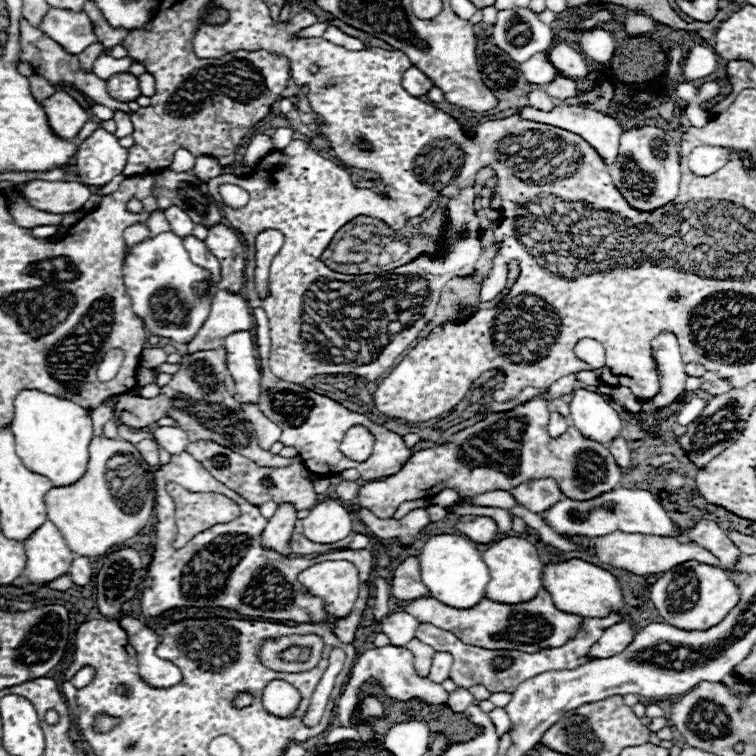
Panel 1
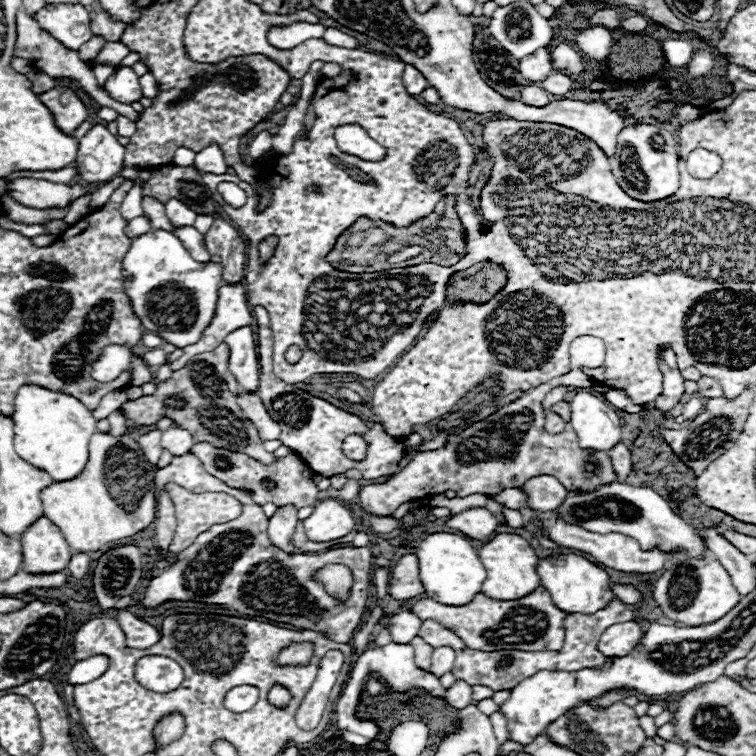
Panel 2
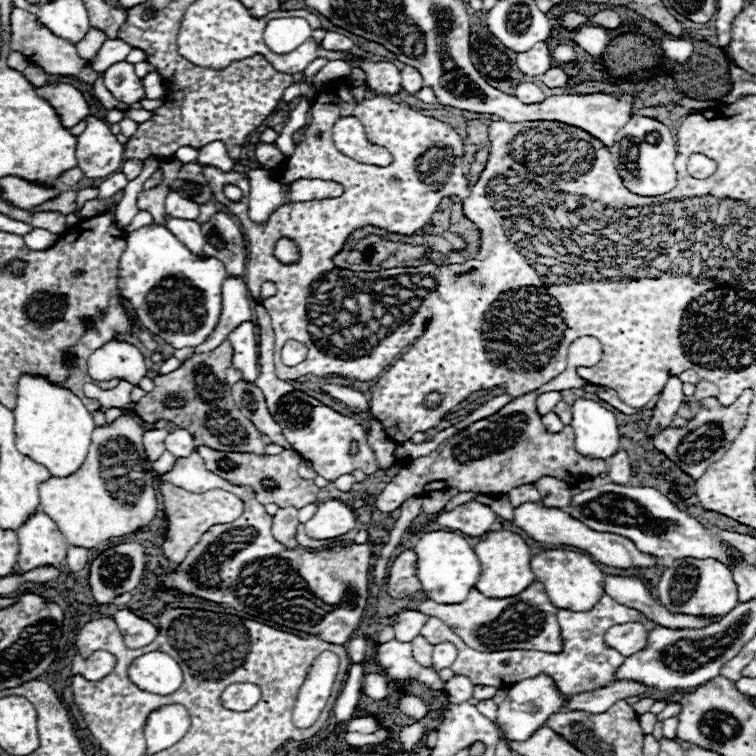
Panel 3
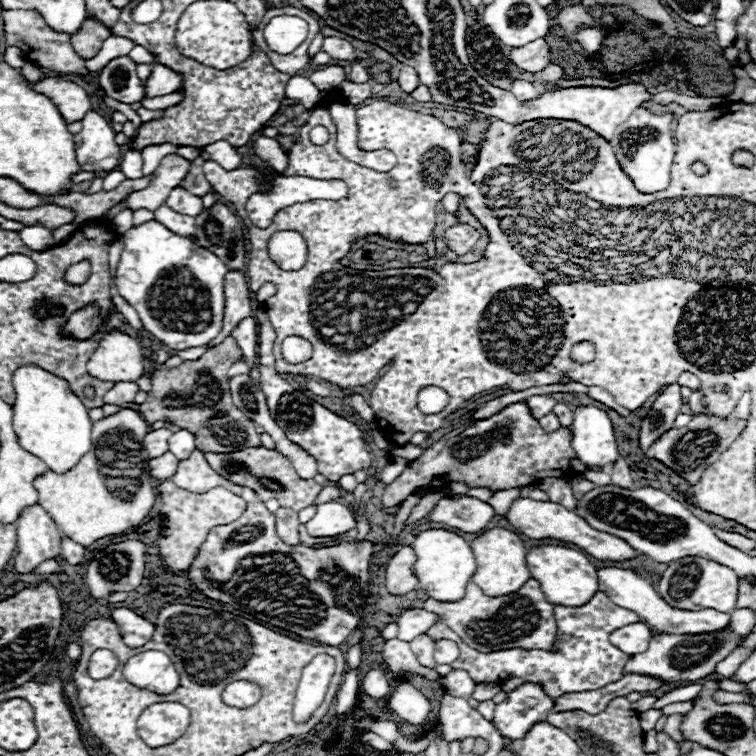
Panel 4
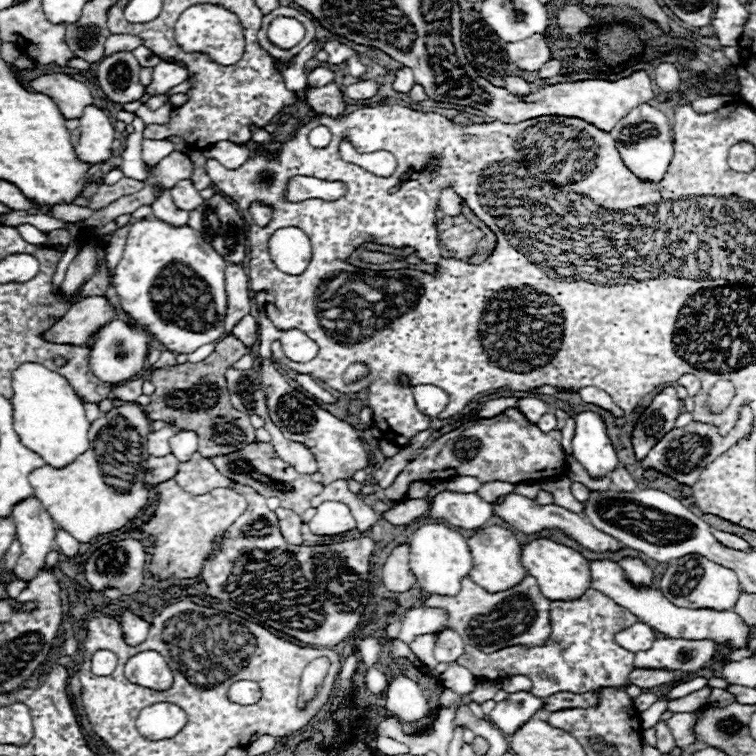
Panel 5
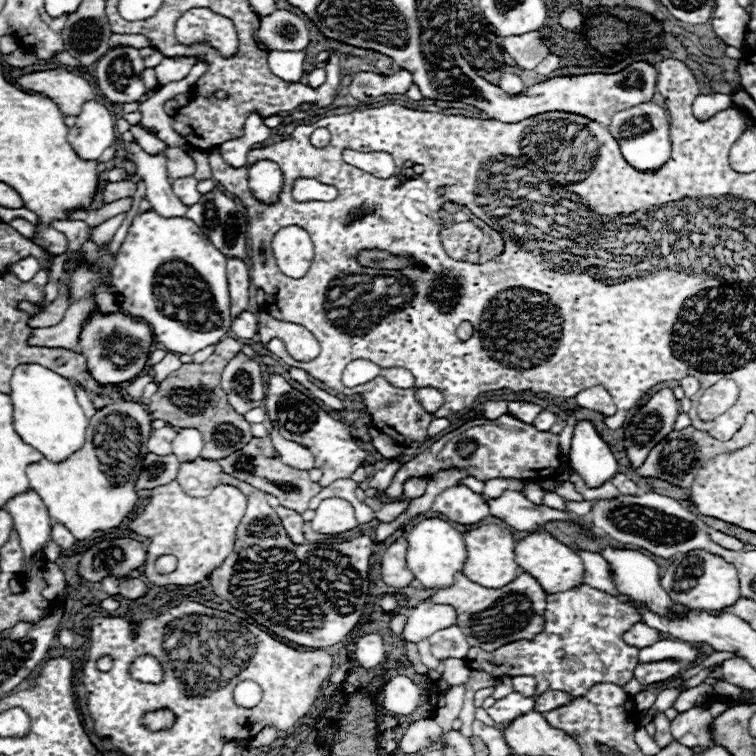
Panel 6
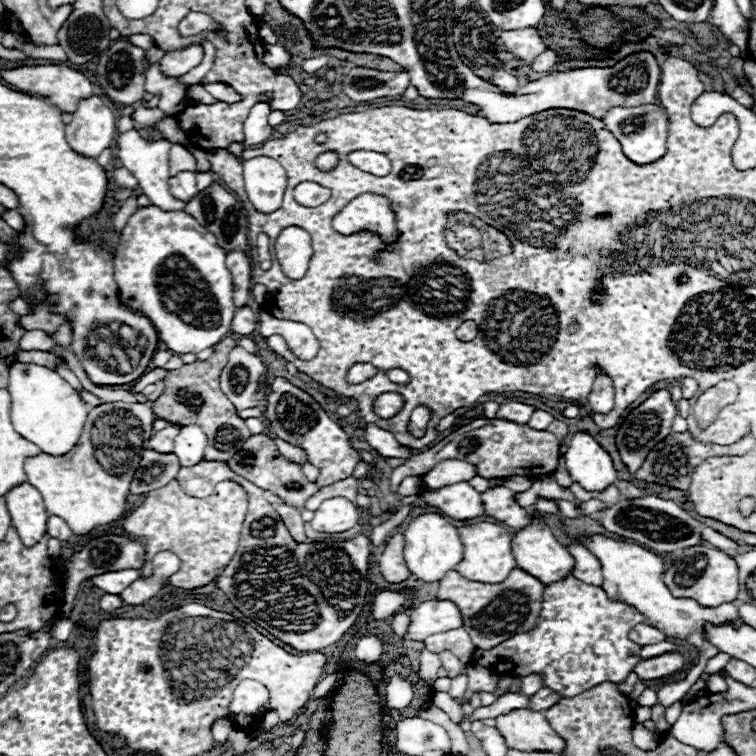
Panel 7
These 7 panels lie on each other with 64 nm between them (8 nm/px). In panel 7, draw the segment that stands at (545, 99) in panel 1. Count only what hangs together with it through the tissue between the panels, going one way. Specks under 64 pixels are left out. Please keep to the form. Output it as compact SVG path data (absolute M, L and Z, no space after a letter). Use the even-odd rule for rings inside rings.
M496 72L496 74L494 74L492 84L496 84L502 92L508 92L508 94L512 94L514 90L518 90L518 88L520 88L518 78L516 78L516 76L512 76L512 74L508 74L508 72Z

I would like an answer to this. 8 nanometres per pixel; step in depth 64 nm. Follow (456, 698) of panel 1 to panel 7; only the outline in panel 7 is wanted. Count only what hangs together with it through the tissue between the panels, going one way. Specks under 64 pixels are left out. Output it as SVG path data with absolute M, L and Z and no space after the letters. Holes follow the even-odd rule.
M442 652L440 660L442 660L442 666L448 672L448 678L456 678L456 676L462 674L462 670L466 670L466 666L452 652Z

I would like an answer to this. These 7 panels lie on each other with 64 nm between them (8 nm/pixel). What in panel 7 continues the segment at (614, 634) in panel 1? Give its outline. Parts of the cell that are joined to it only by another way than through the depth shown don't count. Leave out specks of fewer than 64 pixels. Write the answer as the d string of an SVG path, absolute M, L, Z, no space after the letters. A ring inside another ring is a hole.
M642 622L642 624L636 624L636 626L630 630L628 638L634 640L636 644L644 646L644 644L656 644L656 642L664 640L666 636L664 636L664 632L660 632L658 628L654 628L654 626Z

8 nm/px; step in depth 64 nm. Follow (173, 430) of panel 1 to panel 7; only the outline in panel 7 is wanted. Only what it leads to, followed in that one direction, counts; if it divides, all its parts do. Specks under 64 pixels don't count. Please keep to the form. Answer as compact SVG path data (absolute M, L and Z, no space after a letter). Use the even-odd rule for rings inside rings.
M182 426L180 434L174 440L174 454L182 466L198 464L204 458L206 434L200 426Z

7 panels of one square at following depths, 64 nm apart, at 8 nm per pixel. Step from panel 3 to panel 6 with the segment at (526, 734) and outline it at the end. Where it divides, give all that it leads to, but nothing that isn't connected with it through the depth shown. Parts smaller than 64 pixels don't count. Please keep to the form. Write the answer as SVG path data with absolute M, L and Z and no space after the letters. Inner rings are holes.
M512 692L506 698L496 700L496 704L492 708L488 708L488 716L492 716L492 720L500 726L508 726L516 718L520 718L520 716L528 714L530 710L534 710L534 704L536 704L534 698Z

